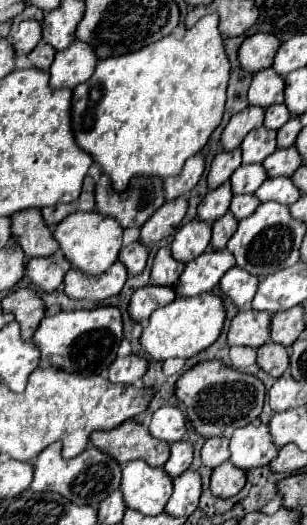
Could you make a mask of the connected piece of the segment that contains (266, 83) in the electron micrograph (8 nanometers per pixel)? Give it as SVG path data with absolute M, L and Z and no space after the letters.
M269 68L261 70L253 74L251 86L249 86L249 104L261 106L261 108L267 108L271 104L281 104L283 88L285 88L285 82L277 72L271 72Z

